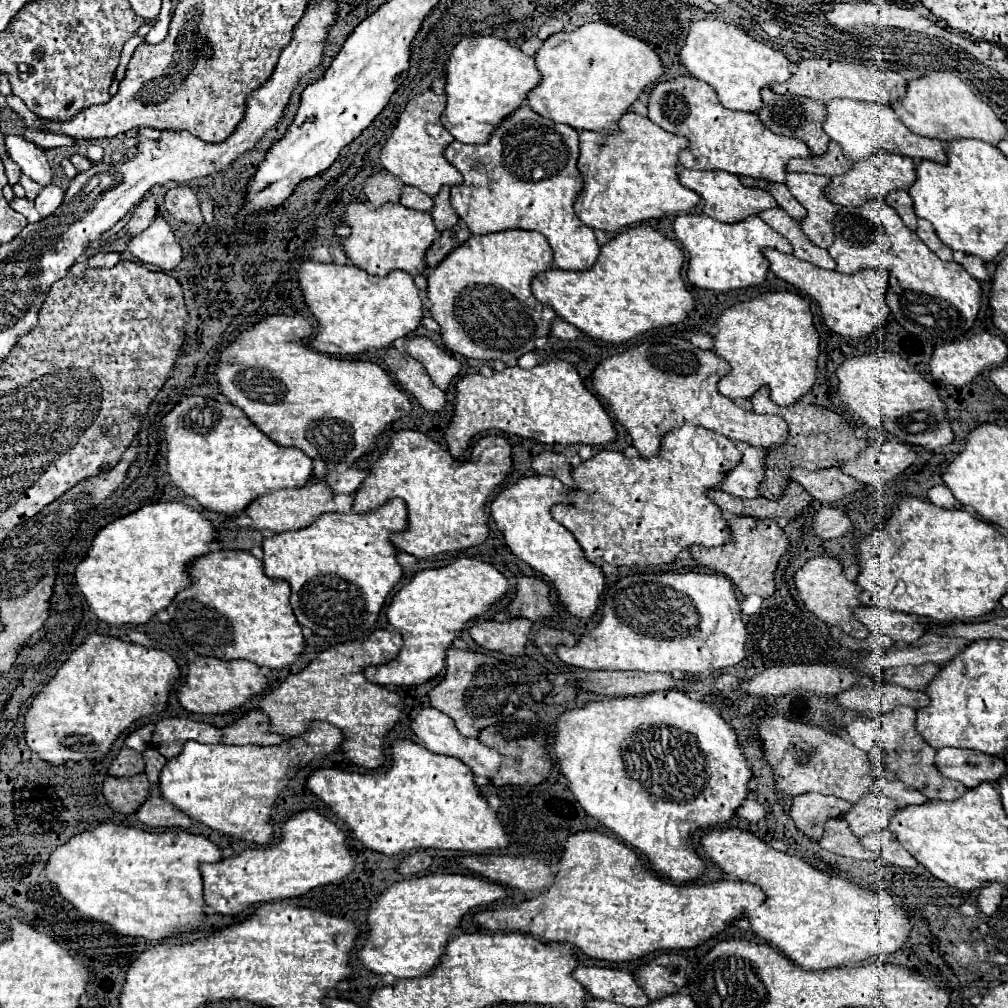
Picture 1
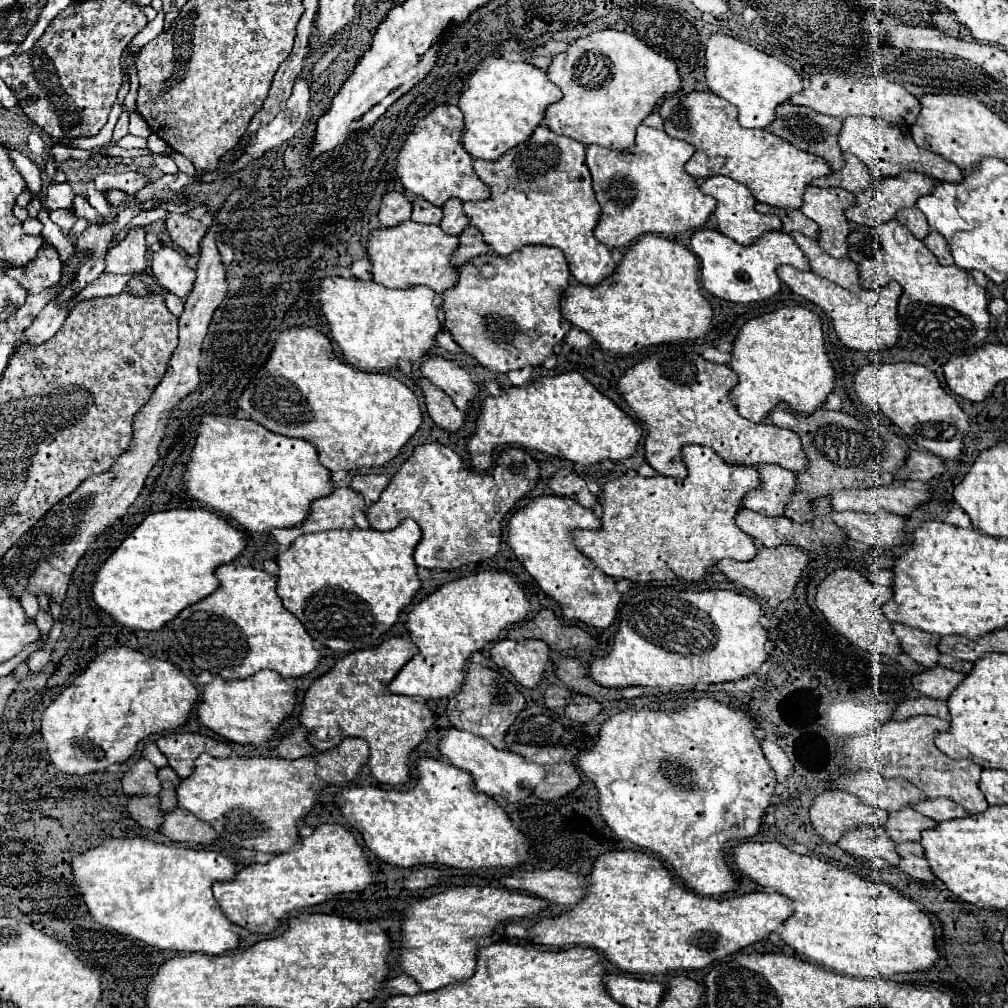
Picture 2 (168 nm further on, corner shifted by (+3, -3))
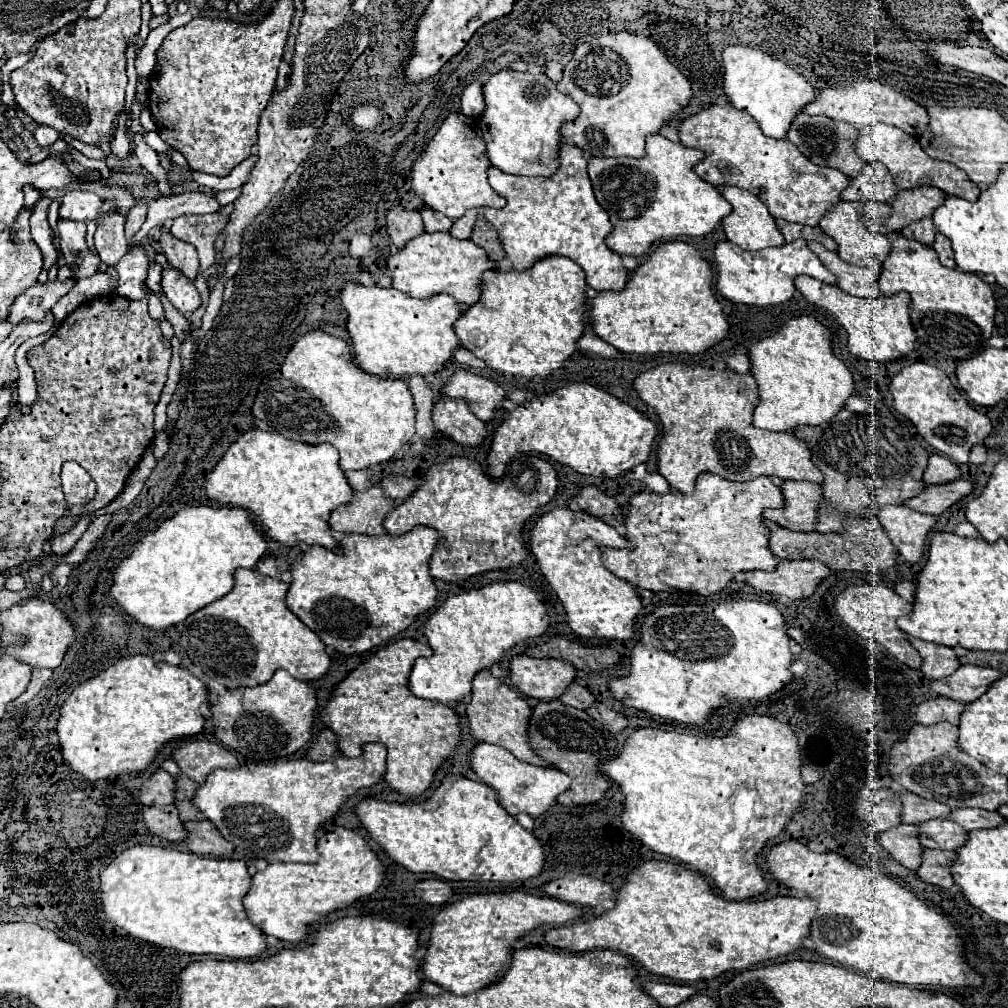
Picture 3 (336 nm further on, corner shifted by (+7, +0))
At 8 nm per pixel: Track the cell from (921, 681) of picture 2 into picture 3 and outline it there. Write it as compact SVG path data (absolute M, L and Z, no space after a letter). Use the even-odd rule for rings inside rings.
M963 664L951 676L943 680L931 680L929 686L939 696L959 702L969 702L969 700L977 700L977 696L981 696L989 688L989 684L999 676L1001 672L993 668Z

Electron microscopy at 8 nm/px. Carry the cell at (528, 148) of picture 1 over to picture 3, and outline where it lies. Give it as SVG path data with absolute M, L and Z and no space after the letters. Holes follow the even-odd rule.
M559 144L559 168L553 176L515 176L491 166L487 172L489 184L507 200L505 208L483 206L483 216L499 232L505 258L515 270L529 268L535 260L545 256L567 256L577 262L587 278L587 284L601 290L621 290L627 282L627 268L621 256L605 246L605 236L611 232L609 214L597 204L587 176L587 160L577 146Z

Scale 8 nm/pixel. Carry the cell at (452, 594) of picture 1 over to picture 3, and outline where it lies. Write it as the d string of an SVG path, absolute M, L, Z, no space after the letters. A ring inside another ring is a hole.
M491 582L487 586L481 588L469 588L469 590L461 590L455 596L449 596L427 620L423 626L423 634L429 640L429 646L433 650L433 656L429 658L417 658L411 672L409 672L409 690L419 696L419 698L427 698L427 700L435 700L441 704L449 704L449 702L459 702L463 700L469 692L471 692L471 680L473 676L483 670L489 668L491 664L499 662L509 648L513 648L513 644L517 642L527 642L529 638L541 636L547 630L547 612L543 602L535 596L535 592L519 582Z

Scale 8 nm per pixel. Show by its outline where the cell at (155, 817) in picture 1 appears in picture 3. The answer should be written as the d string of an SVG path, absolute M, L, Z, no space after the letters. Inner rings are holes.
M187 820L183 822L187 838L185 838L185 846L195 852L195 854L203 854L203 856L227 856L229 852L233 852L233 844L229 844L219 830L207 820Z

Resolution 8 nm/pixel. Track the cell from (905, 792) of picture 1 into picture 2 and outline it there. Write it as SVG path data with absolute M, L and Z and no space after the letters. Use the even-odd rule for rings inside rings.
M939 797L939 799L927 799L927 801L921 801L917 803L915 807L919 813L923 815L929 815L931 819L935 821L949 821L949 819L963 819L963 817L969 817L971 813L965 811L961 805L953 803L951 799L947 797Z

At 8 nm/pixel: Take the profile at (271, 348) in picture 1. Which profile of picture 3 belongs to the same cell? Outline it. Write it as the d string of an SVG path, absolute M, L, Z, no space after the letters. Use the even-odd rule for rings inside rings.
M311 330L297 338L281 368L261 382L251 412L289 440L333 444L339 450L339 468L343 472L391 460L393 454L415 434L415 406L407 382L403 378L379 378L363 372L353 362L349 344L321 330Z

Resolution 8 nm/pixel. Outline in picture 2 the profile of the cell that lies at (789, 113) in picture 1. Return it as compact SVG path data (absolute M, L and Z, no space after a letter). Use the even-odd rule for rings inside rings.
M785 103L785 105L777 107L777 117L775 117L773 125L769 127L769 131L773 131L777 137L789 141L791 145L795 145L801 151L823 157L833 167L833 171L841 171L841 167L845 167L845 159L843 159L843 153L841 153L839 143L837 143L839 131L841 131L841 119L837 119L837 117L821 115L813 109Z

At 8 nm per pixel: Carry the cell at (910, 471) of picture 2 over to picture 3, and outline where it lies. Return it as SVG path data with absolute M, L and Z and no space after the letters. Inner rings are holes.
M929 454L929 464L923 472L923 482L925 484L945 484L949 480L959 478L959 468L941 454Z

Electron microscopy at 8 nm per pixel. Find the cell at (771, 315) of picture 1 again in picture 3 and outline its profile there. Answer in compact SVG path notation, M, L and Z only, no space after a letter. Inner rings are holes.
M795 316L787 320L773 336L753 344L747 356L751 374L759 386L759 404L753 412L753 424L757 428L791 432L801 424L823 424L831 420L853 394L851 372L833 356L831 334L813 316Z

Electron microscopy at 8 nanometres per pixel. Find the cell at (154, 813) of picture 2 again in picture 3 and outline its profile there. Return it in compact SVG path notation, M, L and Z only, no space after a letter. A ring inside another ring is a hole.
M173 804L169 806L145 806L143 808L143 822L155 836L161 836L169 842L183 842L185 840L185 828L179 820L177 808Z

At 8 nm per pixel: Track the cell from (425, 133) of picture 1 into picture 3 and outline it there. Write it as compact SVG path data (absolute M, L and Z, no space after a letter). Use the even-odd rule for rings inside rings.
M453 112L425 144L421 156L411 164L411 188L429 208L449 216L451 220L463 216L469 208L503 208L505 198L499 196L487 182L489 166L489 158L485 156L485 140L477 128L477 120L461 112Z

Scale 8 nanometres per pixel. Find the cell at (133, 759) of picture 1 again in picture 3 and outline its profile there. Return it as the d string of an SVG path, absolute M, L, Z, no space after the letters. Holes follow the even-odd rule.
M157 770L153 772L139 790L139 802L141 804L157 804L157 806L165 806L173 802L173 790L175 790L175 778L171 774L167 774L165 770Z

